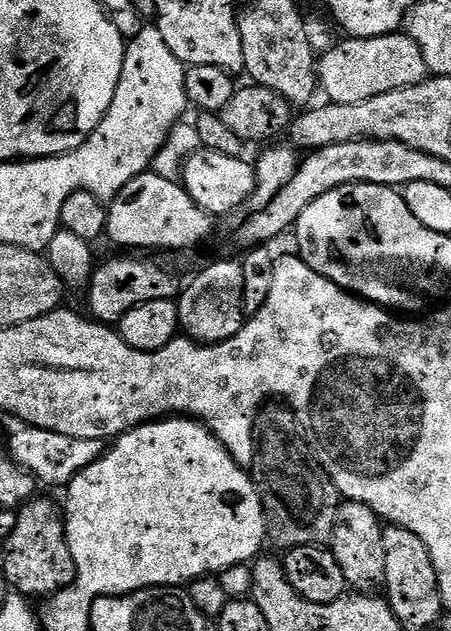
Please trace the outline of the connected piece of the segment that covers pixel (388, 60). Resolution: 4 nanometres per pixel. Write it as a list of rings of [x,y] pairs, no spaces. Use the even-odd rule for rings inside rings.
[[[396,32],[376,38],[342,39],[332,50],[322,51],[317,62],[317,82],[327,93],[327,102],[337,104],[361,104],[381,92],[393,92],[397,88],[409,88],[421,84],[429,76],[425,56],[421,48],[406,32]]]

